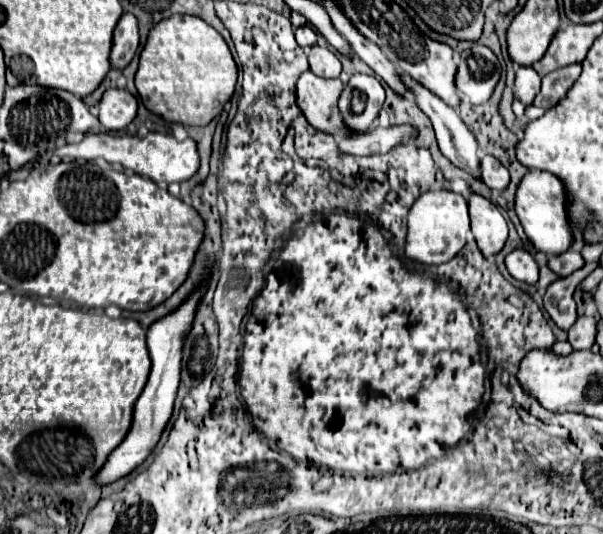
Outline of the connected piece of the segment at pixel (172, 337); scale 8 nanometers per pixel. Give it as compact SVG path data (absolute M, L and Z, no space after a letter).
M198 289L194 291L194 297L188 297L180 307L178 311L174 311L172 315L156 321L150 325L148 333L146 333L146 339L148 339L148 351L150 351L150 361L152 361L152 371L150 371L150 377L148 377L148 383L142 391L142 395L138 397L136 405L134 405L134 419L132 419L132 427L126 435L126 439L118 445L118 449L114 449L106 461L106 465L98 471L96 475L96 481L98 483L112 483L124 475L128 475L132 469L136 469L152 451L152 447L158 443L168 419L170 419L170 413L172 413L172 403L174 403L174 397L176 397L176 389L178 389L178 383L180 383L180 361L182 361L182 345L184 345L184 337L186 333L190 331L190 323L194 319L194 309L196 309L196 303L198 303L198 297L202 295L204 291Z

